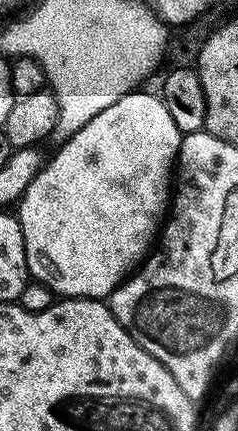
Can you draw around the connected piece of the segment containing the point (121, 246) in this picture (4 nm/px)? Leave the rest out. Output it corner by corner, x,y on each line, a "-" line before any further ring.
133,89
129,95
123,95
110,109
102,109
78,133
74,133
69,139
63,140
53,159
49,158
40,171
30,181
25,189
24,196
18,204
18,218
22,227
22,235
25,238
25,257
29,276
33,280
44,279
44,283
52,291
57,291
57,296
70,299
99,299
111,296
112,292
131,276
143,264
162,224
166,219
166,212
170,207
170,188
174,183
174,164
180,154
180,140
182,133
178,125
174,125
174,117
170,117
170,109
166,109
163,98
159,94
151,95
145,89

